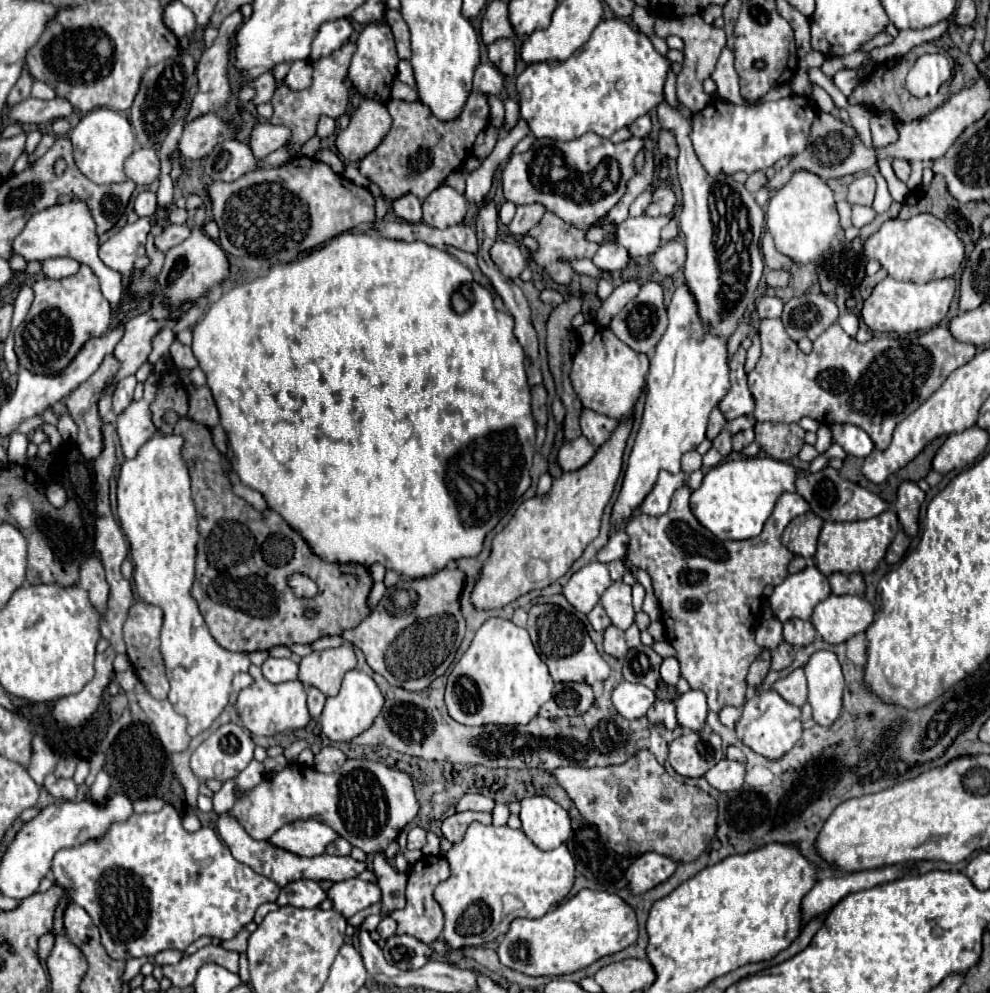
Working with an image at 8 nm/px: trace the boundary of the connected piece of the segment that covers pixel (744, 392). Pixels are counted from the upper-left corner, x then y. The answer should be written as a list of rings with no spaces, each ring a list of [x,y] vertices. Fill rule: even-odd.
[[[741,347],[729,361],[731,367],[731,389],[721,399],[719,409],[727,419],[737,419],[741,415],[749,415],[755,409],[753,395],[747,387],[747,373],[745,373],[745,349]]]

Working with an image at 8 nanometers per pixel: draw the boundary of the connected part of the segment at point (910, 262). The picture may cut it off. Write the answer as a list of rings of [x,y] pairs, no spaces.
[[[921,213],[907,221],[903,219],[885,221],[877,233],[865,239],[863,253],[867,255],[867,261],[871,259],[879,261],[881,267],[887,269],[887,273],[893,279],[913,281],[913,283],[927,283],[931,279],[943,279],[955,275],[965,257],[963,241],[931,213]]]

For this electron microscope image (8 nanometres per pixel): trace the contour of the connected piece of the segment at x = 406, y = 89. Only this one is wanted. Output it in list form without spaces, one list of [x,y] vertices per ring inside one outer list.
[[[395,79],[393,85],[391,85],[391,97],[393,99],[403,99],[403,101],[415,101],[417,99],[417,91],[411,89],[409,85],[401,83],[399,79]]]

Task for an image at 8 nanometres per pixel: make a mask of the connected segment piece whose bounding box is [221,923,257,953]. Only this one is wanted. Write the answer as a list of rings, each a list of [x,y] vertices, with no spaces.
[[[249,923],[247,927],[243,927],[243,929],[239,931],[237,937],[233,937],[233,939],[229,939],[229,941],[221,941],[221,947],[227,949],[227,951],[245,953],[245,951],[247,951],[247,939],[249,939],[249,935],[251,935],[255,929],[257,929],[257,925],[255,925],[255,923]]]

